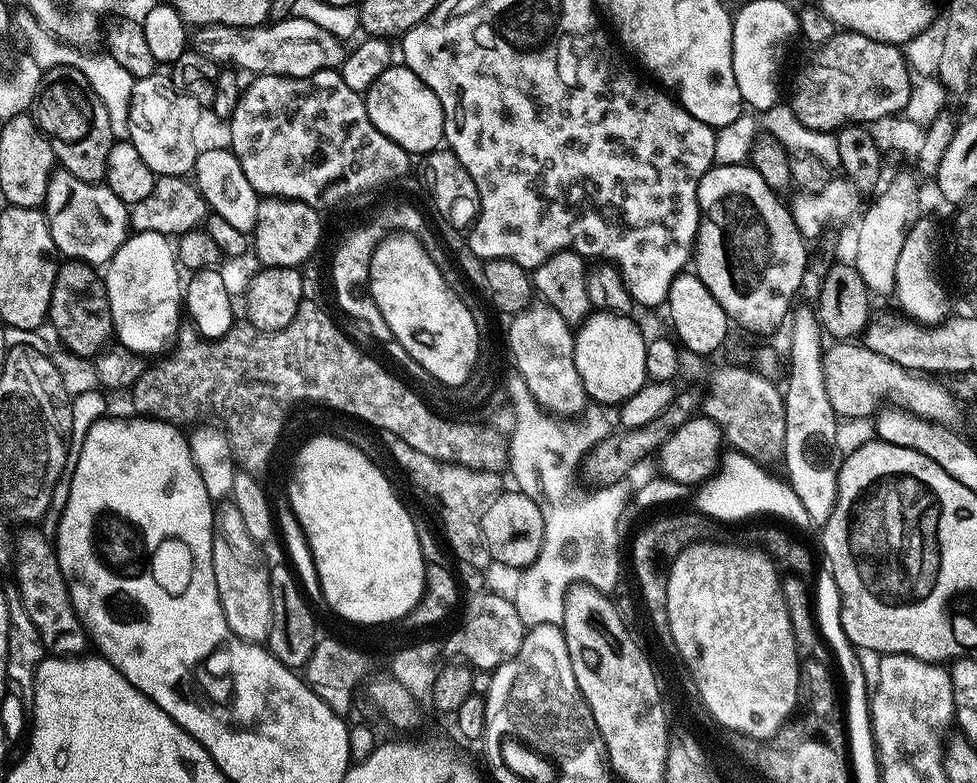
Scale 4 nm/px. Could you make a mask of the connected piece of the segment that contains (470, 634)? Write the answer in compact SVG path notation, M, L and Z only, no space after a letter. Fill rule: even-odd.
M484 592L469 602L460 629L449 634L448 641L443 641L442 648L447 655L448 652L452 655L449 657L463 658L473 669L494 670L499 664L506 663L514 658L514 654L518 654L525 631L526 625L522 618L518 618L518 610L509 597L507 600L496 592Z

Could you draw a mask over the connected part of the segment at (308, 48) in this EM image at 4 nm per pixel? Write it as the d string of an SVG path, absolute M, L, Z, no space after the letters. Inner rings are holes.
M300 14L277 25L267 23L259 28L231 28L221 24L196 28L191 33L190 44L215 64L262 76L313 76L323 68L339 69L346 55L345 45L338 37L330 34L330 30L322 30L315 19L307 20Z

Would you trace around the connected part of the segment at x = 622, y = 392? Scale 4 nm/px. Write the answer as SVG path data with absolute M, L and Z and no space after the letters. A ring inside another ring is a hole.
M596 310L575 329L574 366L578 366L584 395L589 401L603 406L619 406L649 383L646 370L648 340L632 319L631 315L620 316L617 312Z

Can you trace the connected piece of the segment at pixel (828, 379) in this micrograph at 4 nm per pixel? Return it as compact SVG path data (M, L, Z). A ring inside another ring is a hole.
M836 342L824 354L826 395L830 398L830 406L834 406L840 418L849 416L852 420L860 420L863 416L871 417L881 405L891 402L924 420L951 425L956 416L958 401L943 383L935 384L932 380L935 379L910 372L890 362L890 358L882 358L882 354L874 354L874 350L862 342Z

